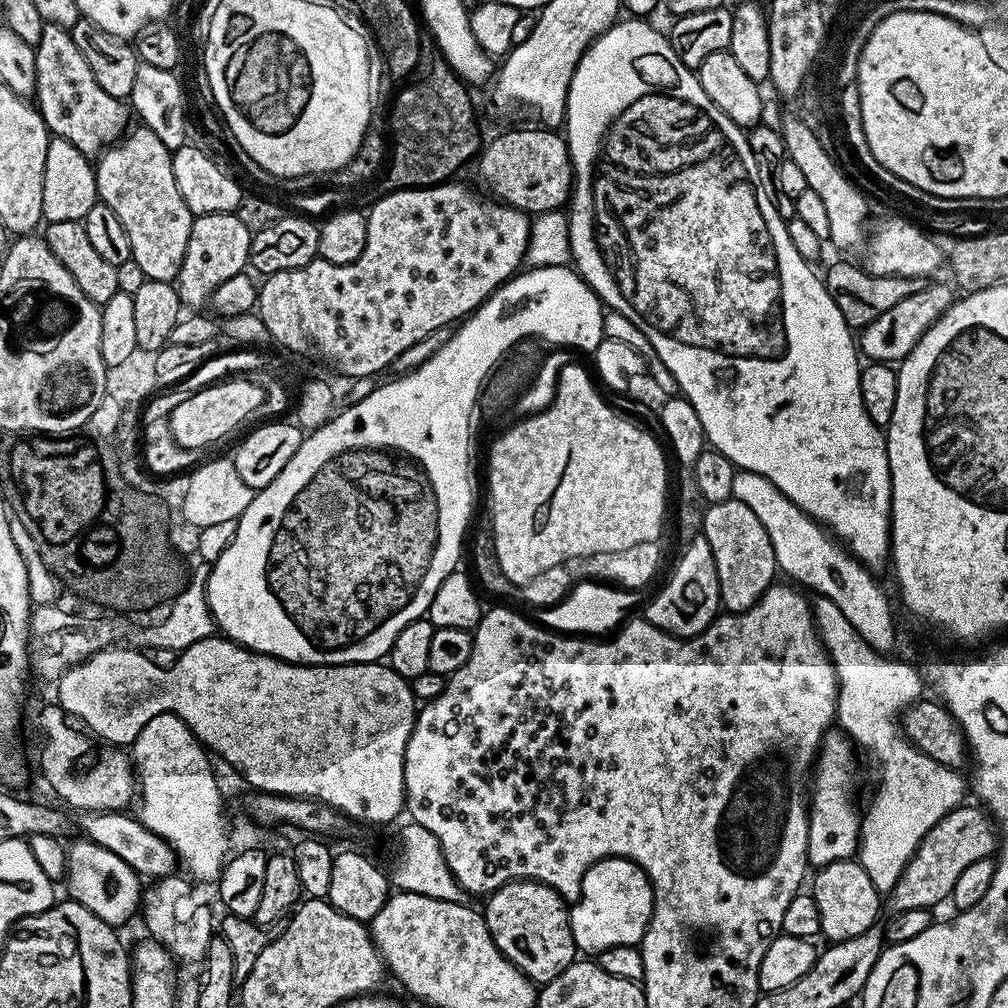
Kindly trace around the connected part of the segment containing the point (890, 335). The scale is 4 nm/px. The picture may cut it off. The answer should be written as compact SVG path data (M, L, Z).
M951 283L948 284L932 284L929 288L928 285L920 287L914 294L910 294L910 298L902 298L902 302L890 306L890 310L878 314L874 322L859 329L859 355L865 361L878 364L892 364L907 358L910 350L914 350L914 346L922 338L922 334L952 305L954 288Z

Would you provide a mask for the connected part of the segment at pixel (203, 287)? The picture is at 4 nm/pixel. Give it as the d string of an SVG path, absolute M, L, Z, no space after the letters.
M230 212L196 216L190 230L190 242L186 242L186 258L182 258L182 270L174 281L180 293L181 305L196 310L200 303L207 301L226 278L234 278L249 267L248 251L252 245L252 232L242 226L240 219Z

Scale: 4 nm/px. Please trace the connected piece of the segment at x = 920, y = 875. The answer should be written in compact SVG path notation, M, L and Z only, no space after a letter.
M963 804L959 808L955 808L950 814L944 815L942 819L936 823L930 831L928 831L916 848L915 854L908 860L907 866L899 876L898 882L886 896L886 908L891 915L904 913L906 910L914 909L931 909L934 905L945 902L951 897L954 885L963 870L973 862L989 859L997 849L998 834L991 818L991 815L979 805Z

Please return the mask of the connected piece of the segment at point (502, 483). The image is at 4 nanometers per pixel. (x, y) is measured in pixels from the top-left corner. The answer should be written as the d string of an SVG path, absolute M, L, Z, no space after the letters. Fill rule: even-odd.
M568 368L564 371L562 378L559 378L556 383L556 393L554 398L549 404L540 412L536 412L530 416L517 419L513 428L508 428L496 441L492 444L492 453L488 456L488 500L492 503L492 521L490 521L490 527L492 530L492 541L496 547L496 557L498 562L502 566L502 574L506 574L506 578L510 578L510 582L514 586L523 586L528 584L534 578L538 578L538 574L542 574L546 570L550 570L550 566L558 566L562 562L566 562L570 558L582 558L583 556L589 556L590 554L610 554L611 552L617 552L618 550L630 550L630 546L638 546L642 542L650 542L651 540L659 541L660 531L664 528L664 495L668 492L668 464L664 461L664 452L660 449L660 444L651 436L648 432L643 432L636 424L631 424L624 416L619 416L606 401L600 397L598 389L592 385L593 377L590 375L589 370L581 370L581 368Z

